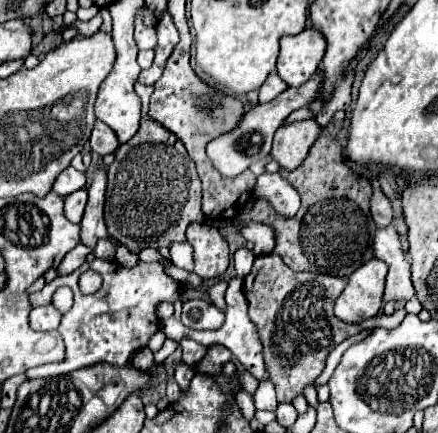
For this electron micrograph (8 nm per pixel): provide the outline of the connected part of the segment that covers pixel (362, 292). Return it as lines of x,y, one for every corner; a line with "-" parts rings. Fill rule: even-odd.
376,258
350,274
348,284
334,304
334,314
342,322
362,322
374,318
382,306
384,280
388,266

